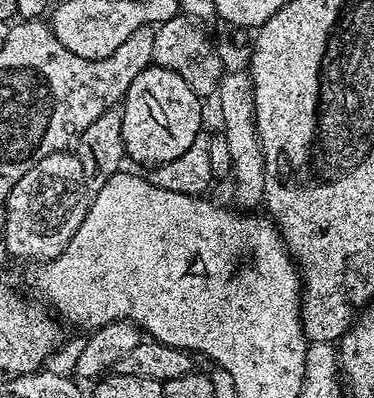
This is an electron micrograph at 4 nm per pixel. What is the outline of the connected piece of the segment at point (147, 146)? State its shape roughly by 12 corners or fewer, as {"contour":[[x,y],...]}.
{"contour":[[155,64],[122,99],[125,155],[148,168],[202,132],[201,95]]}

